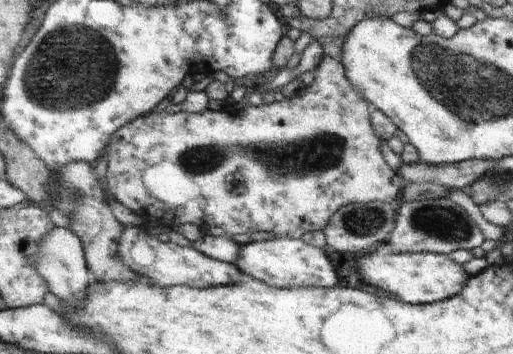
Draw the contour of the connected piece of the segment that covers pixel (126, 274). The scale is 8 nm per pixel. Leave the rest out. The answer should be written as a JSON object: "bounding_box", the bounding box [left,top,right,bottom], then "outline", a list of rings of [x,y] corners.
{"bounding_box":[46,162,147,286],"outline":[[[72,162],[59,170],[50,169],[53,181],[48,186],[50,199],[46,206],[61,210],[70,217],[69,228],[82,242],[87,269],[92,275],[91,286],[94,283],[135,282],[137,279],[147,279],[135,274],[118,255],[118,242],[124,227],[112,215],[112,209],[105,201],[93,166],[84,162]]]}

